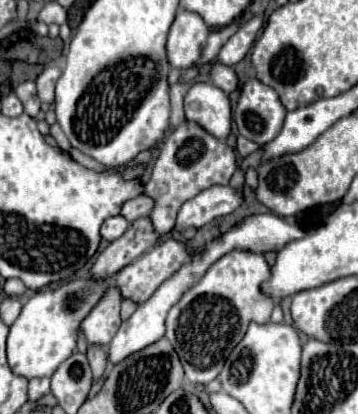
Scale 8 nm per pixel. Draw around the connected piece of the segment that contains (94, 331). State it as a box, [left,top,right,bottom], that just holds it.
[82,287,122,347]

